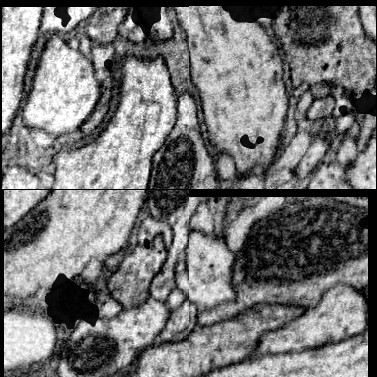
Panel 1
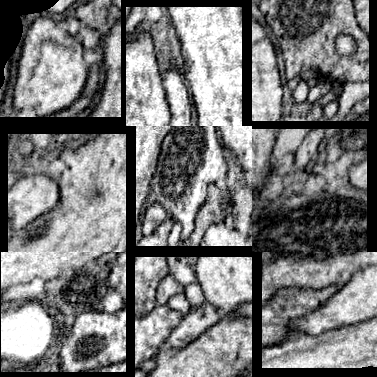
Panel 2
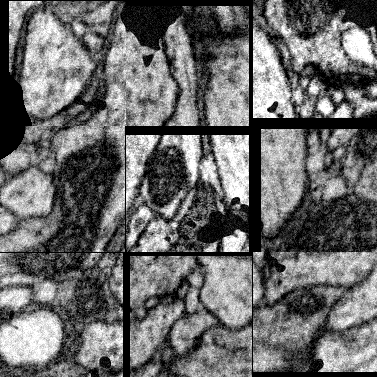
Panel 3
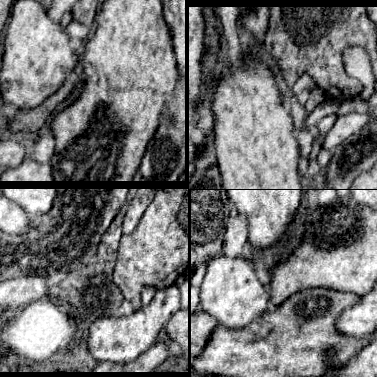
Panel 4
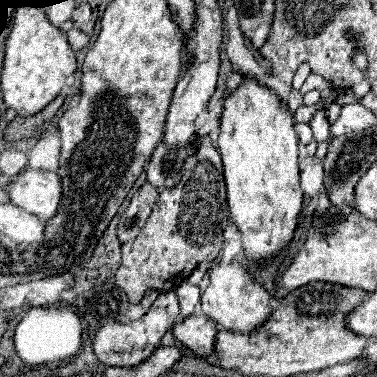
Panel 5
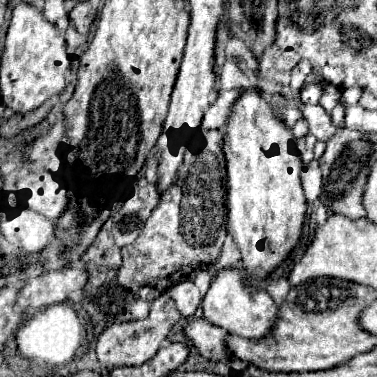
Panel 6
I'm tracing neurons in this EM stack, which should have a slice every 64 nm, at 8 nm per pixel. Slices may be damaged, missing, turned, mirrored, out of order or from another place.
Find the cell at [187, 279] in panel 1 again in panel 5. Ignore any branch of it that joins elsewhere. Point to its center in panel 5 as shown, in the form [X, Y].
[189, 296]

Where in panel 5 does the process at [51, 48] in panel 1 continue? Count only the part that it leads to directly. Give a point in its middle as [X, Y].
[38, 59]

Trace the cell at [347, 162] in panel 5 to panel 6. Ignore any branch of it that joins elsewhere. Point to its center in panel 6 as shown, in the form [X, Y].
[346, 164]

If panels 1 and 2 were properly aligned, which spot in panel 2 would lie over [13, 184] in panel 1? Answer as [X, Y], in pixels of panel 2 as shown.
[20, 185]

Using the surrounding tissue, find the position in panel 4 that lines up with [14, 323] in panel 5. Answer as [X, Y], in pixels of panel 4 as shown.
[13, 318]

